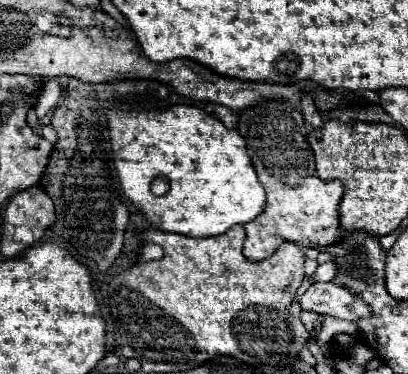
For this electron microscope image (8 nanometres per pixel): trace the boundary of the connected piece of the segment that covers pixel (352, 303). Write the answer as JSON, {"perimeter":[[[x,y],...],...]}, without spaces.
{"perimeter":[[[332,282],[312,284],[300,296],[298,302],[304,310],[328,314],[342,320],[360,320],[360,318],[372,316],[372,308],[360,296],[354,296],[346,292],[346,288],[336,286]]]}

